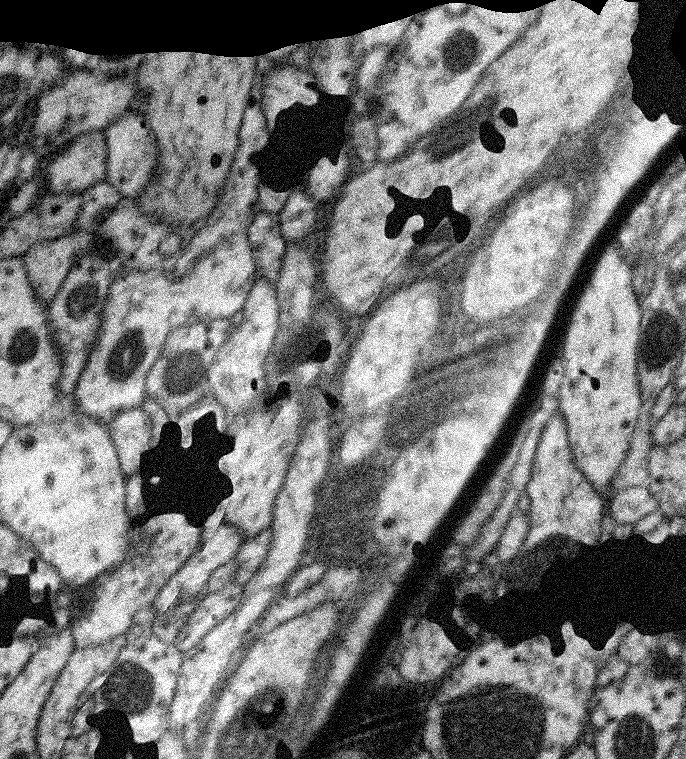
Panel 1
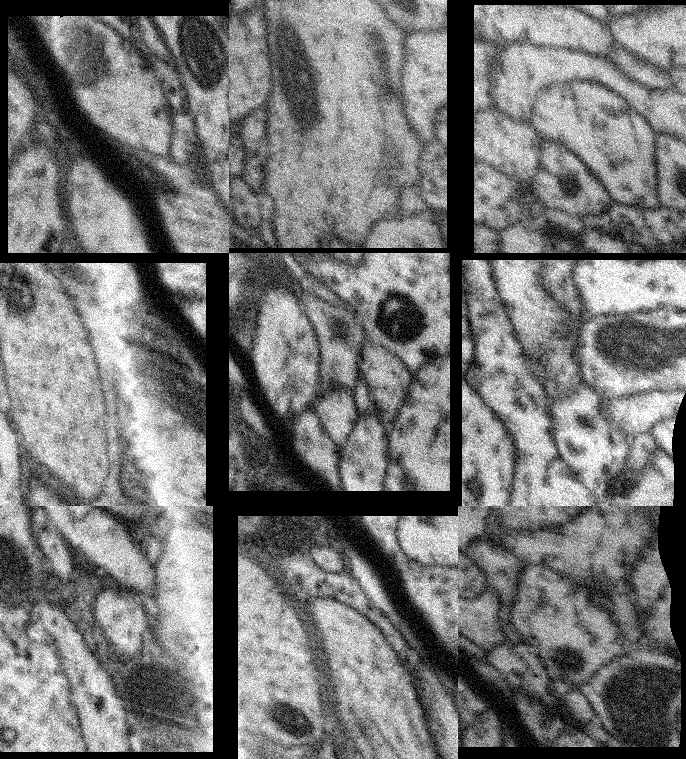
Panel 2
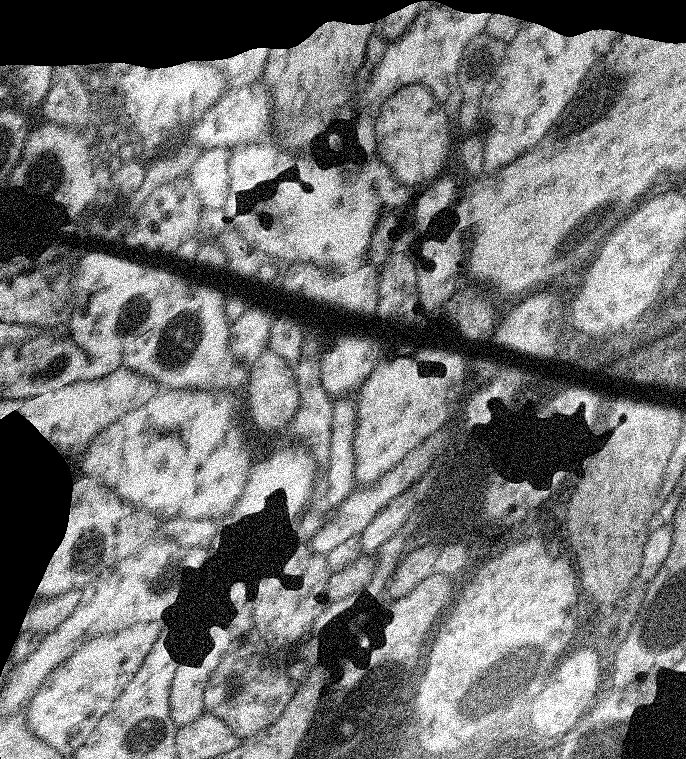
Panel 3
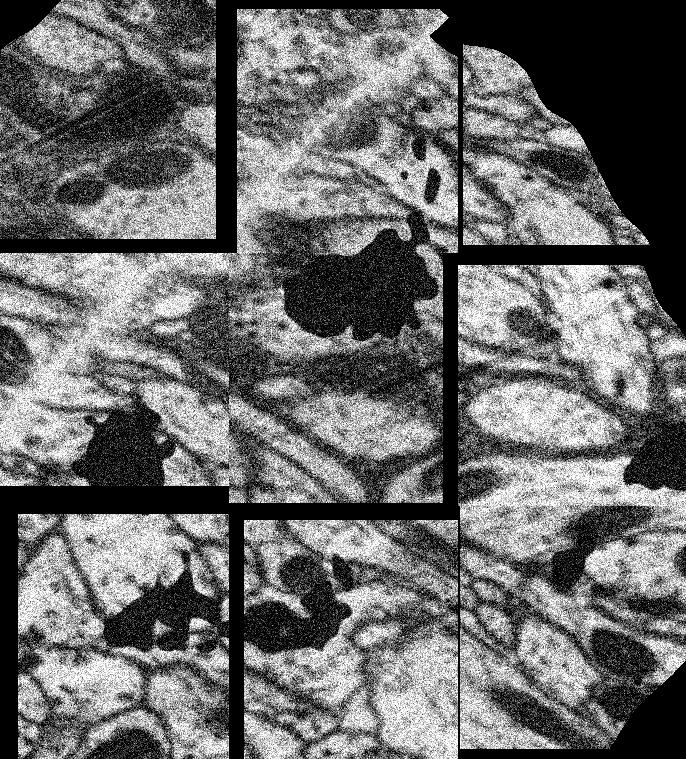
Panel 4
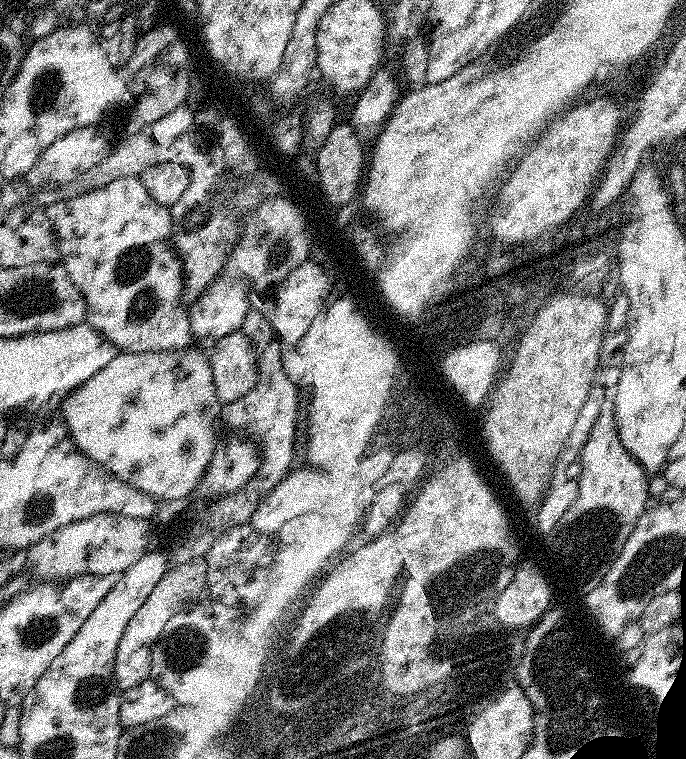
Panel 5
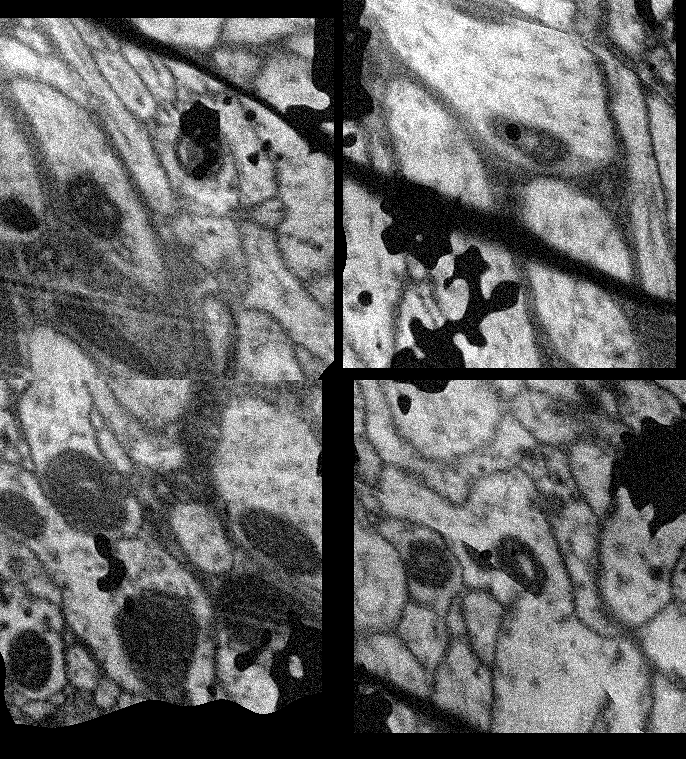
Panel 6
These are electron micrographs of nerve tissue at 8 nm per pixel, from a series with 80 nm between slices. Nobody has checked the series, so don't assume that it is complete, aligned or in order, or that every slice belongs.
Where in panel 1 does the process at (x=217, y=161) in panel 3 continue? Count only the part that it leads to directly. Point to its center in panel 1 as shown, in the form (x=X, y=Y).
(x=80, y=163)

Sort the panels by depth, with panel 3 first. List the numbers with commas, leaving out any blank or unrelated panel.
3, 5, 1, 6, 4, 2

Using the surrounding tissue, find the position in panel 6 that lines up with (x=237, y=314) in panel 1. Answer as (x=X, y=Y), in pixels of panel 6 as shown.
(x=367, y=515)

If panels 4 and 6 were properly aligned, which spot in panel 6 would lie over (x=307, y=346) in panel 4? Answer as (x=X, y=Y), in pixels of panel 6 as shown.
(x=602, y=301)

